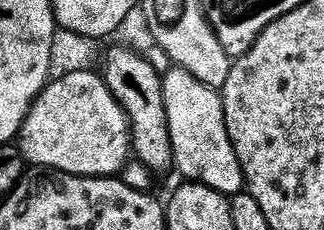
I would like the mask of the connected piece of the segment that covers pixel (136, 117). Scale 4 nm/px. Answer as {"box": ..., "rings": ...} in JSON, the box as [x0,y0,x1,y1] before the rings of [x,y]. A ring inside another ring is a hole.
{"box":[100,47,173,173],"rings":[[[114,47],[106,55],[106,60],[100,66],[100,74],[112,97],[124,109],[126,120],[130,126],[130,150],[133,158],[140,162],[152,173],[170,171],[173,168],[172,149],[168,137],[168,117],[164,113],[164,93],[162,92],[162,77],[149,64],[147,56],[142,51],[129,51],[126,47]]]}

